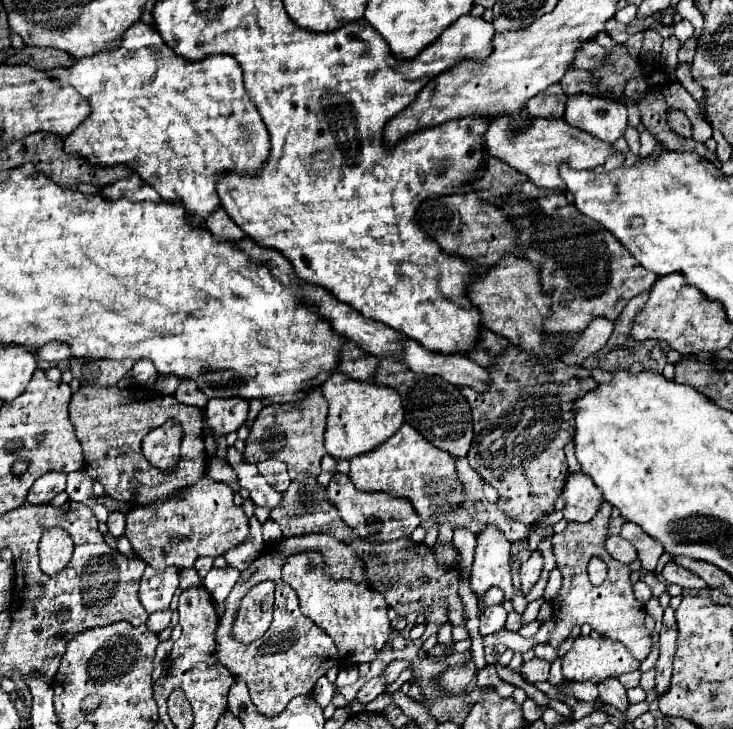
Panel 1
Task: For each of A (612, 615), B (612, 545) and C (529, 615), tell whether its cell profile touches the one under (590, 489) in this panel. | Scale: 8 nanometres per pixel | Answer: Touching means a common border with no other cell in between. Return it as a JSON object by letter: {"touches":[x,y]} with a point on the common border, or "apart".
{"A":{"touches":[588,520]},"B":"apart","C":"apart"}

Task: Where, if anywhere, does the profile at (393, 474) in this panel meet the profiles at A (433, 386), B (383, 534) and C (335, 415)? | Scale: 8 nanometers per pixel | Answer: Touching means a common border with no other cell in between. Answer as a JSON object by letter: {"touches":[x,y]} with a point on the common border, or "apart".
{"A":{"touches":[428,440]},"B":{"touches":[388,493]},"C":{"touches":[378,446]}}

